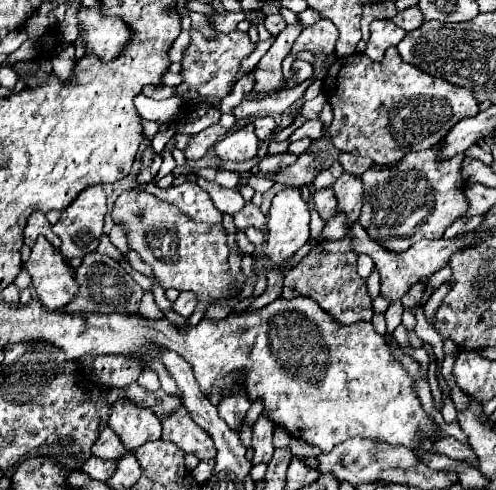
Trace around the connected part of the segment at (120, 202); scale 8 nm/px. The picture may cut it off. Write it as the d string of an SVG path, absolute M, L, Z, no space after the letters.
M141 191L121 193L113 205L111 217L115 225L121 225L129 249L139 253L139 257L151 265L155 279L163 289L173 287L177 291L191 291L197 295L197 307L189 317L191 325L197 325L203 319L205 309L213 301L231 297L235 277L229 273L229 247L221 225L197 225L175 205Z

